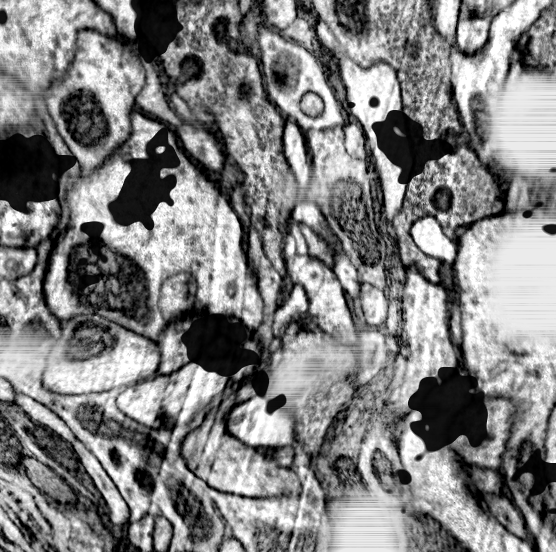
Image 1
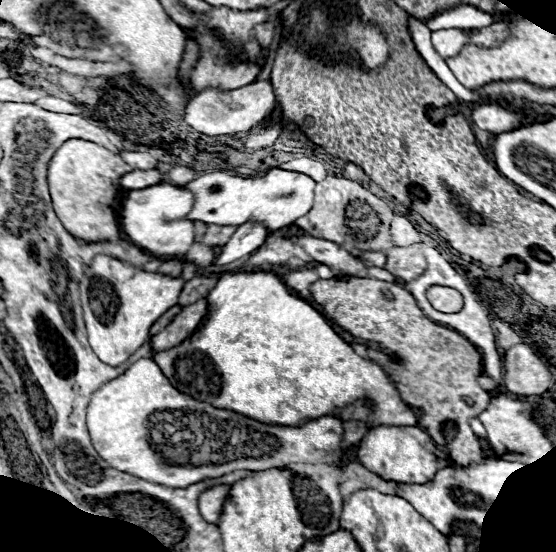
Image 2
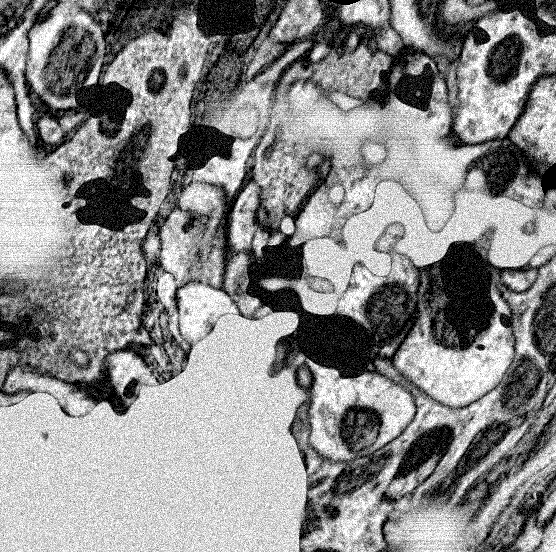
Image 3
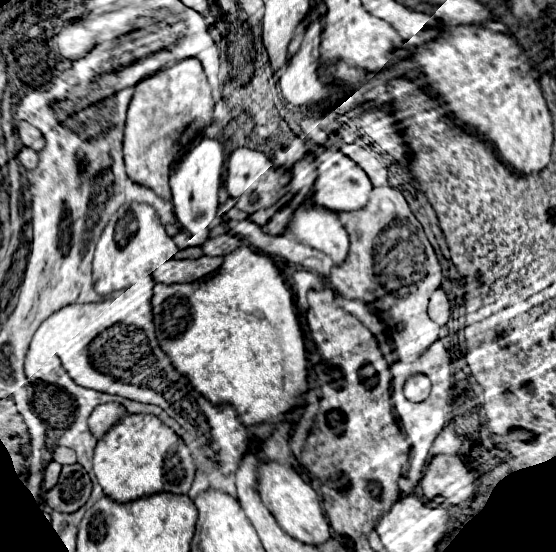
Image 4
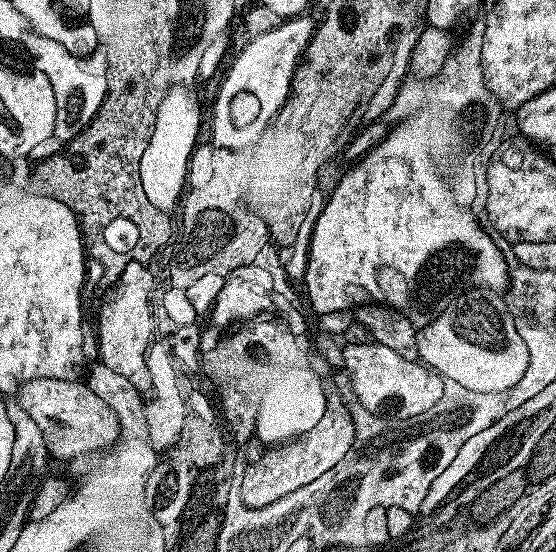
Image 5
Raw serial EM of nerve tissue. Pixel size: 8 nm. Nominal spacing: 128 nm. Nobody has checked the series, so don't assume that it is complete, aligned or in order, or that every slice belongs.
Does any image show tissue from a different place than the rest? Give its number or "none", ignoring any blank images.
none

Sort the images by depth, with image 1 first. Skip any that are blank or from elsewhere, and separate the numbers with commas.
1, 5, 4, 2, 3

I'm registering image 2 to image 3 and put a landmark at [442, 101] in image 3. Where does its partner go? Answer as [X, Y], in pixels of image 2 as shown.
[386, 476]

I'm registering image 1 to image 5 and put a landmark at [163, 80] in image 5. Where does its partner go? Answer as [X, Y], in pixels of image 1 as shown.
[390, 77]

